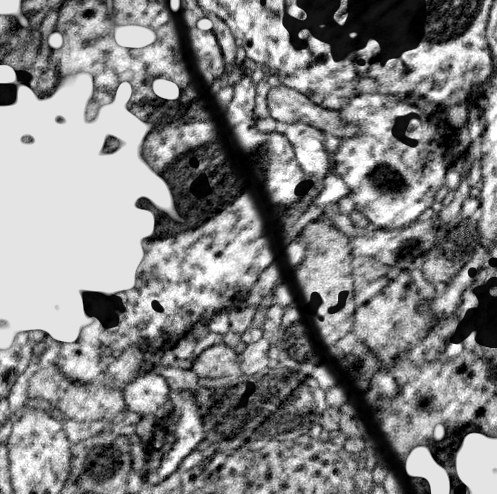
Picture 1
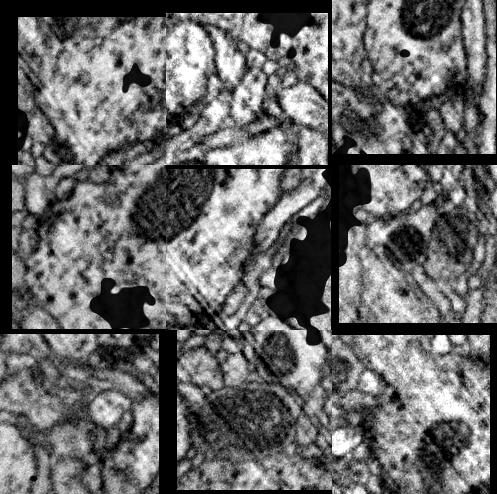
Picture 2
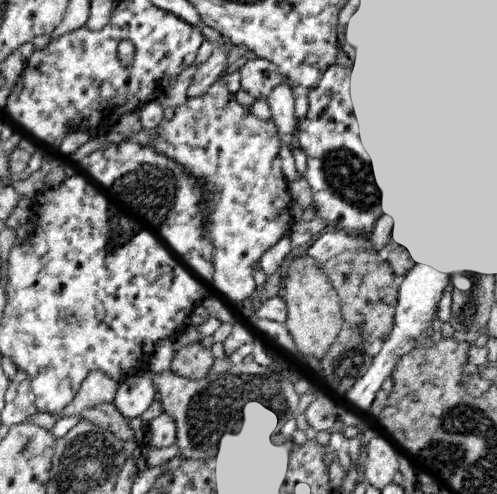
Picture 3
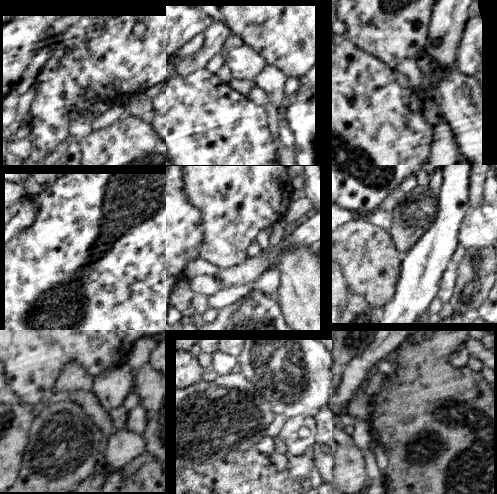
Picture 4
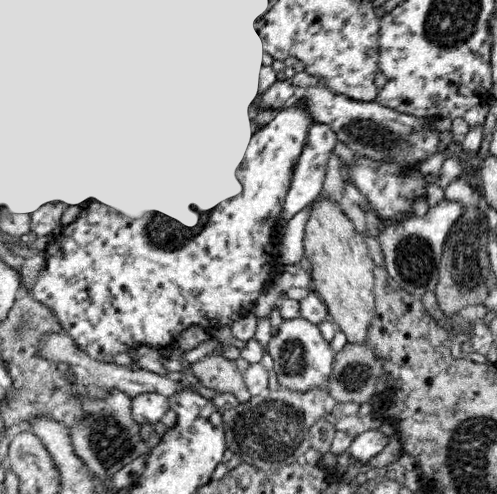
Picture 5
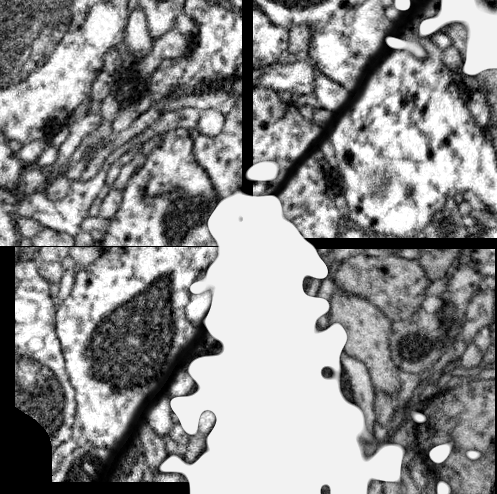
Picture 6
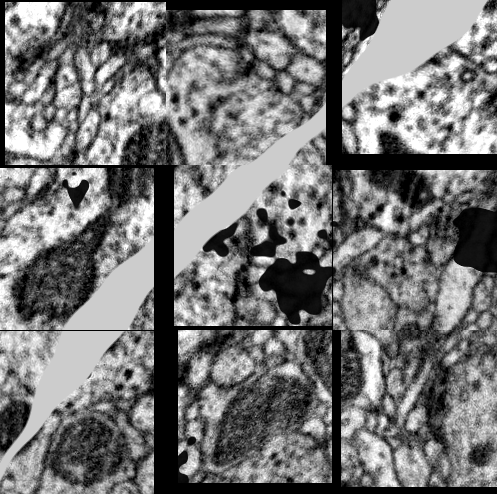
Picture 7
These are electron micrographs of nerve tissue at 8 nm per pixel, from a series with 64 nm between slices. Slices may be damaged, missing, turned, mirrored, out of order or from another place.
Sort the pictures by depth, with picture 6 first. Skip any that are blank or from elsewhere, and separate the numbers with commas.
6, 7, 4, 3, 1, 2, 5

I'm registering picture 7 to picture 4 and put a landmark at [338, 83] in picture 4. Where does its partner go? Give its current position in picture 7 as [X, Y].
[420, 86]

